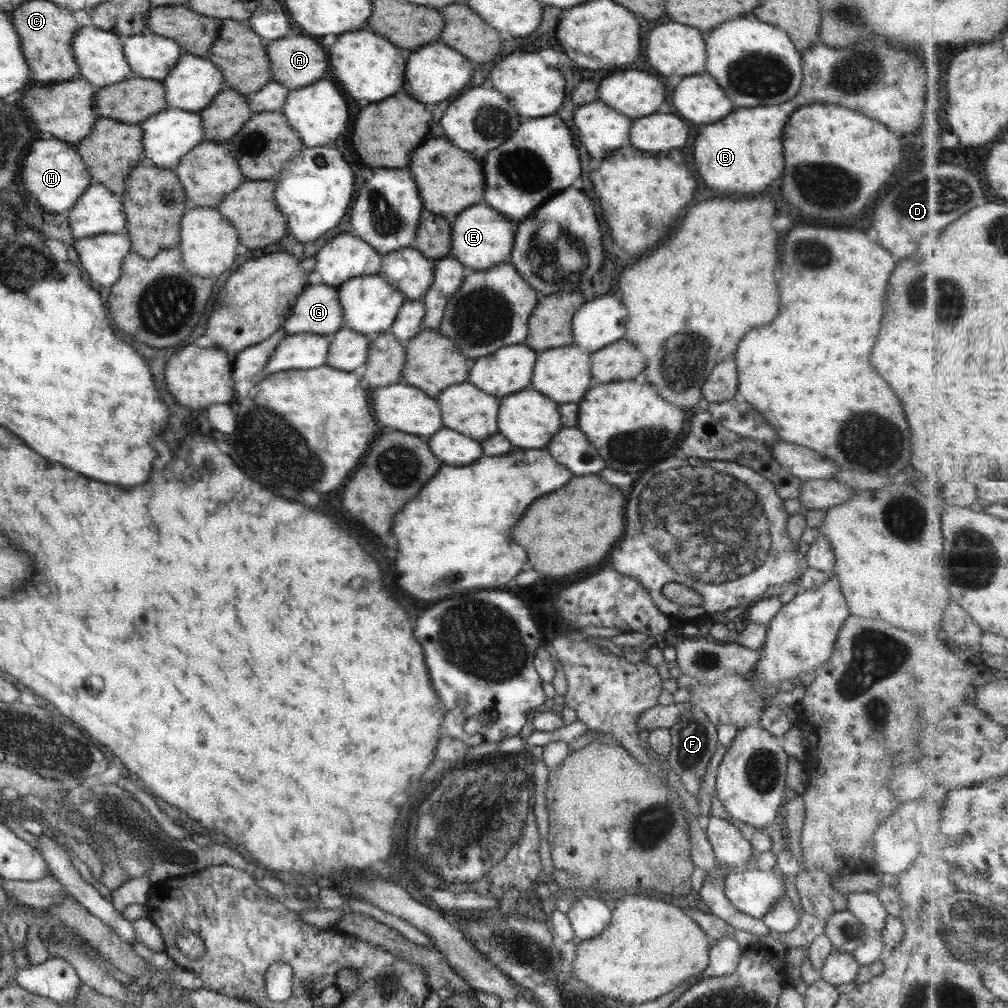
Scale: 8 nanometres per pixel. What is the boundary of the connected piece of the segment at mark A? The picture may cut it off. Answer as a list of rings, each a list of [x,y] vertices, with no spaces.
[[[291,36],[272,40],[265,49],[271,80],[289,91],[319,80],[327,70],[323,48],[309,38]]]

